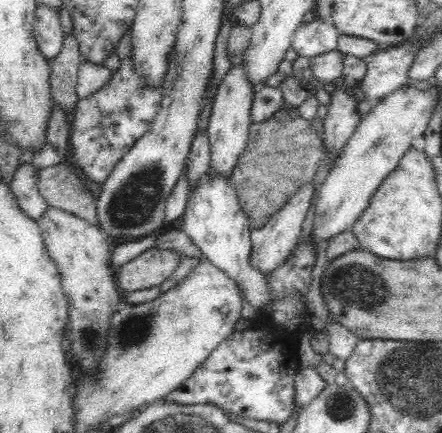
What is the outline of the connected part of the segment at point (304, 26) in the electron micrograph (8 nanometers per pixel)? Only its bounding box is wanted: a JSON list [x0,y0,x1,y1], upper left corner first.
[291,16,339,57]

